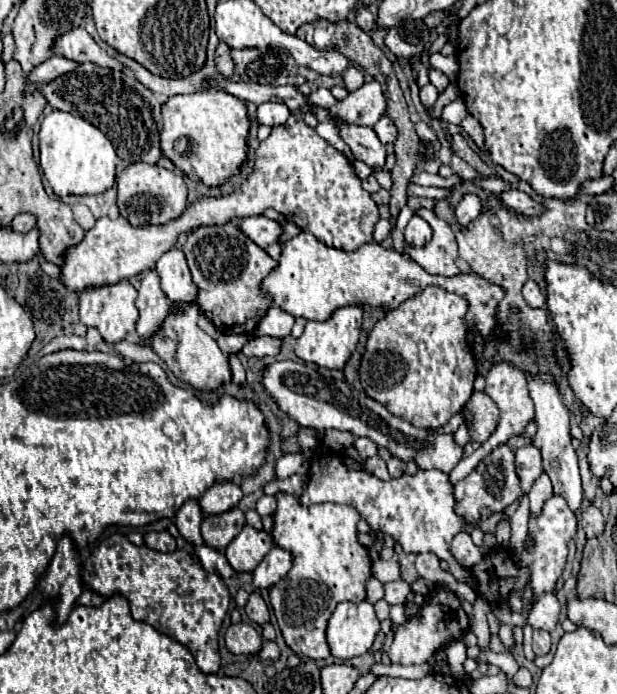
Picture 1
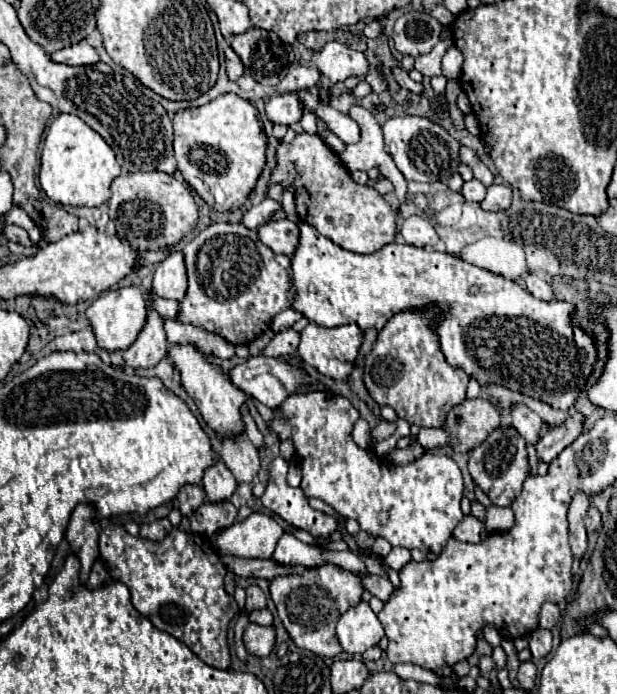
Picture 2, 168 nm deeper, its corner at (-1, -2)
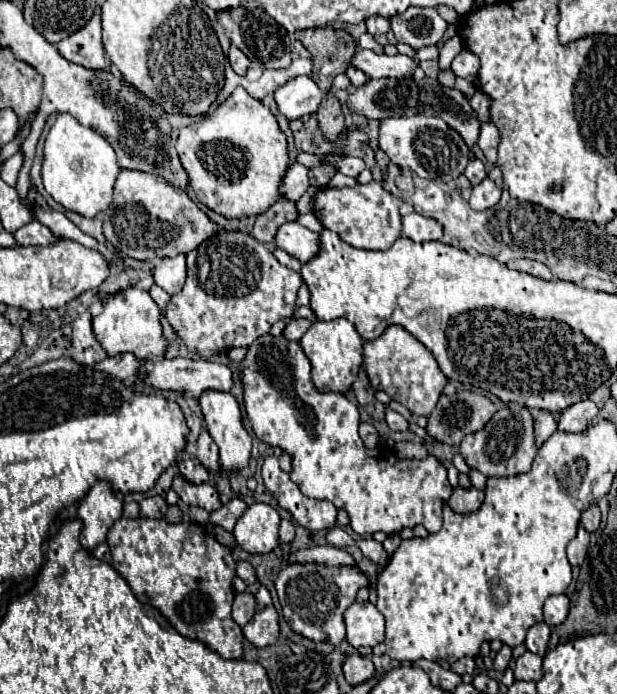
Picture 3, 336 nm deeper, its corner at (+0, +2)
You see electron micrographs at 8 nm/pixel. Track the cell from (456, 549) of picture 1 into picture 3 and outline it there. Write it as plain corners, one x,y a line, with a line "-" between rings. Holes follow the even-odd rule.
454,489
454,495
450,497
448,505
454,513
460,513
460,515
470,515
470,513
476,513
484,503
484,491
478,491
478,489

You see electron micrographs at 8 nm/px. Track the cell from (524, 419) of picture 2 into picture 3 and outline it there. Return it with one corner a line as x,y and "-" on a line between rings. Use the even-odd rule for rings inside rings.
540,411
534,415
534,435
536,447
542,447
544,441
556,431
556,419
548,411

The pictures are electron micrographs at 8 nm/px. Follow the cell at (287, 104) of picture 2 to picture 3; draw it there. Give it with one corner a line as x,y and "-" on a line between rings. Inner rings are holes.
296,77
290,79
286,85
278,87
274,91
274,99
278,105
278,111
290,121
290,119
300,119
302,115
312,115
316,113
320,101
322,101
322,91
310,77

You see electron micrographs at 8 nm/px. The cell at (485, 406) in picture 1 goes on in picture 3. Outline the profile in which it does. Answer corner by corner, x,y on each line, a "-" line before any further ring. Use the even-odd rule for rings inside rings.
472,391
442,395
436,409
428,417
426,433
440,443
460,445
468,433
480,431
496,413
496,405

